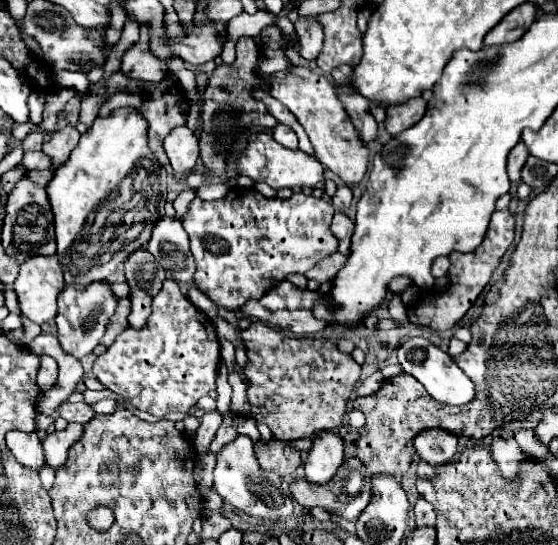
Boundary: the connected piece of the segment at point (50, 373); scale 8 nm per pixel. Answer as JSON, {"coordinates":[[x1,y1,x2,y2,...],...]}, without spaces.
{"coordinates":[[47,355,41,356,40,369,37,374,37,383,41,391,55,386,58,377,58,364,55,359]]}

